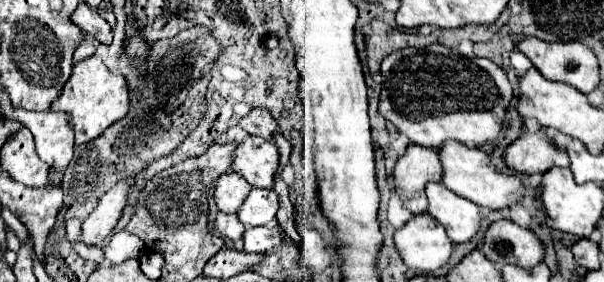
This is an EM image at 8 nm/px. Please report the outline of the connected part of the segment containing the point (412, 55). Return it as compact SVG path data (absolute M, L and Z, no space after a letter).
M431 45L425 49L407 47L395 51L389 57L385 57L381 69L383 69L383 91L381 91L379 111L385 115L387 121L397 125L397 129L403 131L413 143L427 145L435 151L439 151L439 147L447 139L479 147L483 143L495 141L503 131L503 121L513 101L513 89L503 67L495 65L493 61L479 57L467 59L453 53L449 47Z

